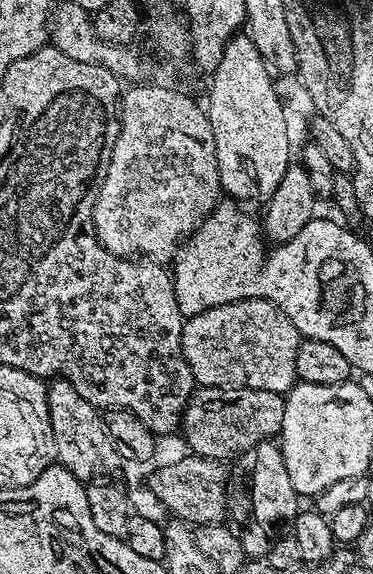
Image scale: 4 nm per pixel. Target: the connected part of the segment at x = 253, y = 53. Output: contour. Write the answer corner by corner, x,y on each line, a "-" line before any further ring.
240,32
229,40
229,44
225,44
221,64
217,64
217,68
210,71
209,78
211,91
207,94
205,106
217,148
217,168
222,193
240,204
247,204
247,201
255,202
258,198
260,200
271,198
277,184
281,184
288,166
293,162
291,138
287,135
289,115
275,91
272,71
263,61
261,52
257,52
250,36

